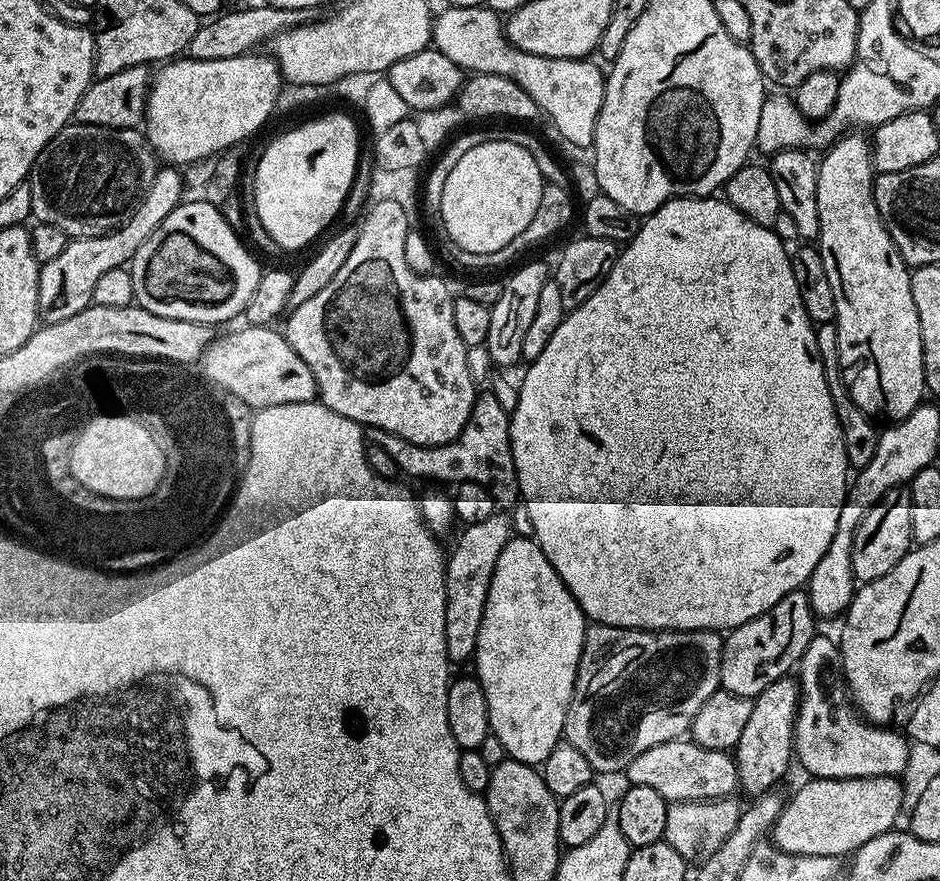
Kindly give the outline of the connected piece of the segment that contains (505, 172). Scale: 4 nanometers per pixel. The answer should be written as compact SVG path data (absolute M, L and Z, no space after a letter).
M508 138L485 142L475 146L474 150L467 151L451 171L442 189L438 217L444 223L445 234L461 248L461 253L482 255L501 251L529 226L535 211L538 210L544 186L545 180L539 172L538 164L528 150L515 145Z

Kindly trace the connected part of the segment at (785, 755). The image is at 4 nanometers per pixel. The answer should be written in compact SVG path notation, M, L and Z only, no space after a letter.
M791 675L783 676L778 682L766 686L752 700L752 709L750 710L750 719L746 722L745 728L742 729L742 738L738 738L734 749L734 759L738 778L740 779L739 787L750 794L749 797L755 798L766 791L771 791L784 775L788 772L788 767L794 764L794 745L792 734L796 725L796 711L800 708L800 685Z

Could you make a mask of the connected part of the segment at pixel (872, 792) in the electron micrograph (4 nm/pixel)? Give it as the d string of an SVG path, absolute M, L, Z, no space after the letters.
M894 776L850 778L849 780L807 781L793 796L787 797L784 809L770 833L771 843L791 855L848 858L870 838L897 827L904 788Z

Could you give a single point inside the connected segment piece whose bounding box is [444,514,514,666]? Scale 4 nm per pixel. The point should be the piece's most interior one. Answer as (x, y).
(468, 568)

